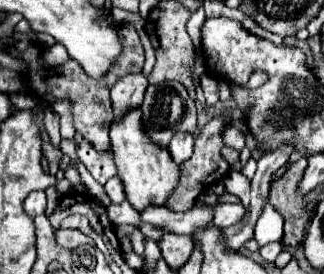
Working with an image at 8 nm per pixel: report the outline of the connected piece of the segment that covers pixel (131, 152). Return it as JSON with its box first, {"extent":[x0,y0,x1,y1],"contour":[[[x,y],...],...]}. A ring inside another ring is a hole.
{"extent":[110,110,180,212],"contour":[[[130,110],[130,114],[122,118],[122,122],[114,122],[110,128],[110,140],[118,166],[118,176],[124,182],[124,190],[132,208],[136,212],[142,212],[146,210],[146,206],[164,206],[164,202],[168,202],[170,194],[178,186],[180,168],[174,166],[174,160],[170,158],[166,148],[154,146],[150,138],[146,138],[142,130],[140,110]]]}

